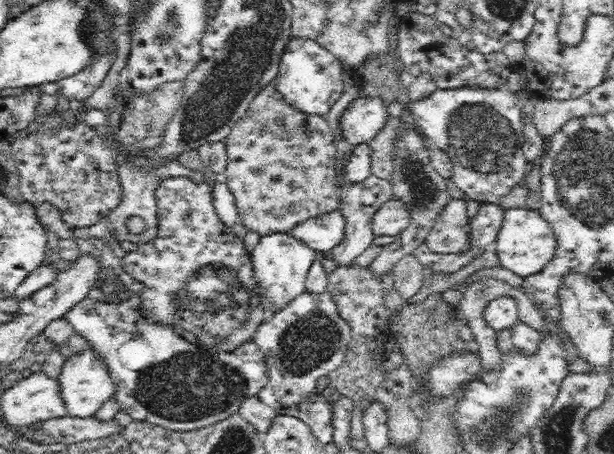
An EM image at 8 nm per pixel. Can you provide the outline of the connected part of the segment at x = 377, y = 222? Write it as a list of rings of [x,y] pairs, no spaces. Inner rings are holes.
[[[392,197],[391,201],[384,203],[373,217],[371,227],[373,237],[382,235],[396,237],[408,225],[409,215],[407,208]]]

